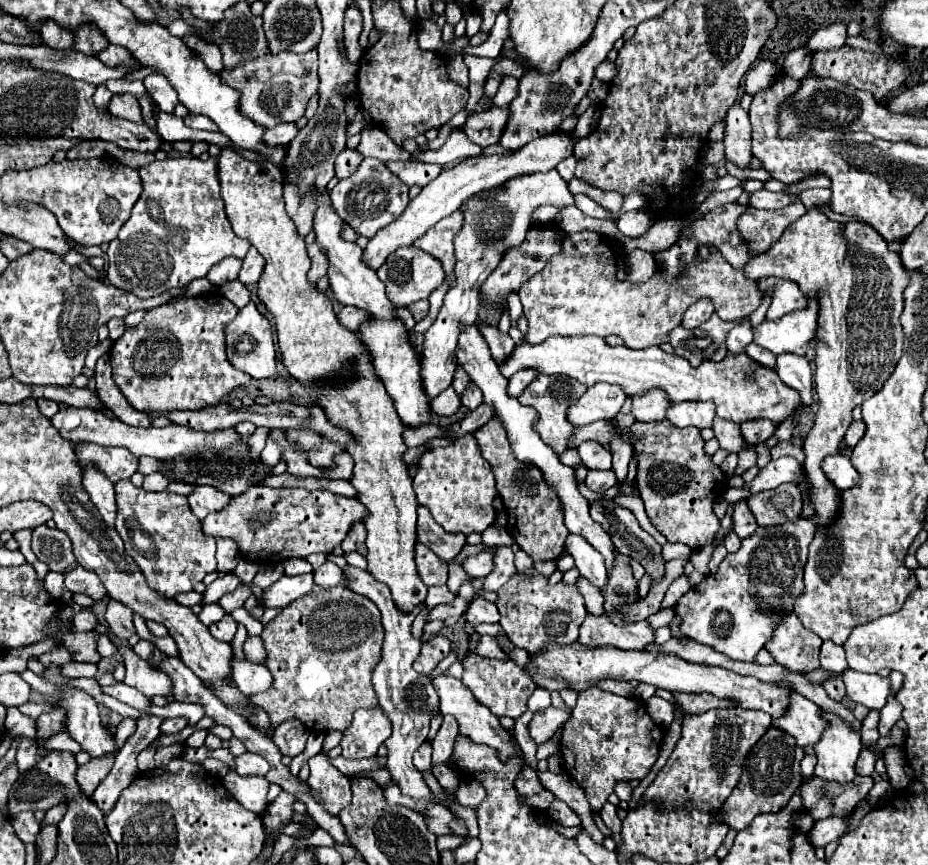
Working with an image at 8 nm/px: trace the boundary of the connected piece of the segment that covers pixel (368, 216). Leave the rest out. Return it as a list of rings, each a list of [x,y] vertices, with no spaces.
[[[363,159],[363,163],[357,167],[357,171],[351,177],[341,179],[329,191],[329,195],[331,195],[337,215],[345,223],[349,223],[353,229],[357,229],[363,237],[369,237],[369,239],[379,229],[393,223],[405,211],[405,207],[409,203],[409,187],[397,175],[393,175],[385,167],[385,163],[381,163],[377,159]]]

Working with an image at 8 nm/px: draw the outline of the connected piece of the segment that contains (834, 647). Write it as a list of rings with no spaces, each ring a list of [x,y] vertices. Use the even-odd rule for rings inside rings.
[[[823,641],[823,645],[821,645],[821,667],[825,671],[843,673],[847,669],[847,659],[845,659],[843,647],[837,643],[831,643],[831,641]]]

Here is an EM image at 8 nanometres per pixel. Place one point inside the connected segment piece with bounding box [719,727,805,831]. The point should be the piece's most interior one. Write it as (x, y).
(771, 774)

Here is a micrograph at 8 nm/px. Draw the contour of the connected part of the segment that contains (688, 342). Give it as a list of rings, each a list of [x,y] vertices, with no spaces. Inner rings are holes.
[[[711,315],[703,325],[695,329],[675,327],[669,331],[669,343],[675,349],[675,355],[685,357],[691,365],[699,365],[701,361],[719,361],[727,353],[725,335],[737,321],[723,321],[719,315]]]

